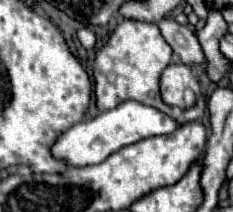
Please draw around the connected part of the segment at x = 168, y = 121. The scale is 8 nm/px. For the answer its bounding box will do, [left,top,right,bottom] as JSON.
[53,101,179,167]

